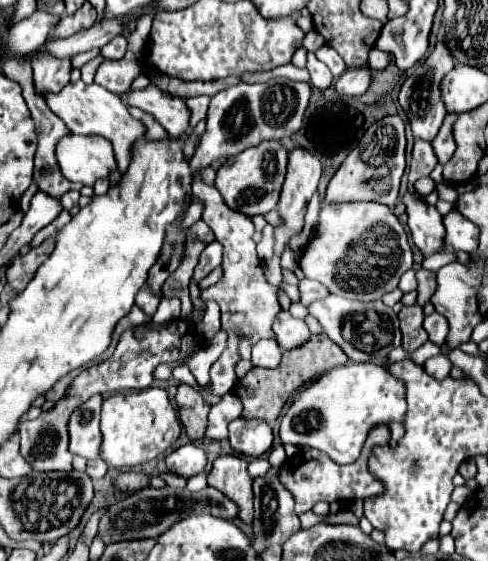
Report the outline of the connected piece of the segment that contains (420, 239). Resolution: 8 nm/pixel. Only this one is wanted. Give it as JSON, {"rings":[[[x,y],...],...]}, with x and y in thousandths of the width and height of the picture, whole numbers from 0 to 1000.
{"rings":[[[828,348],[832,376],[836,376],[836,405],[848,437],[865,447],[869,458],[902,451],[910,444],[910,398],[906,383],[893,376],[889,365],[865,362],[857,348]]]}

